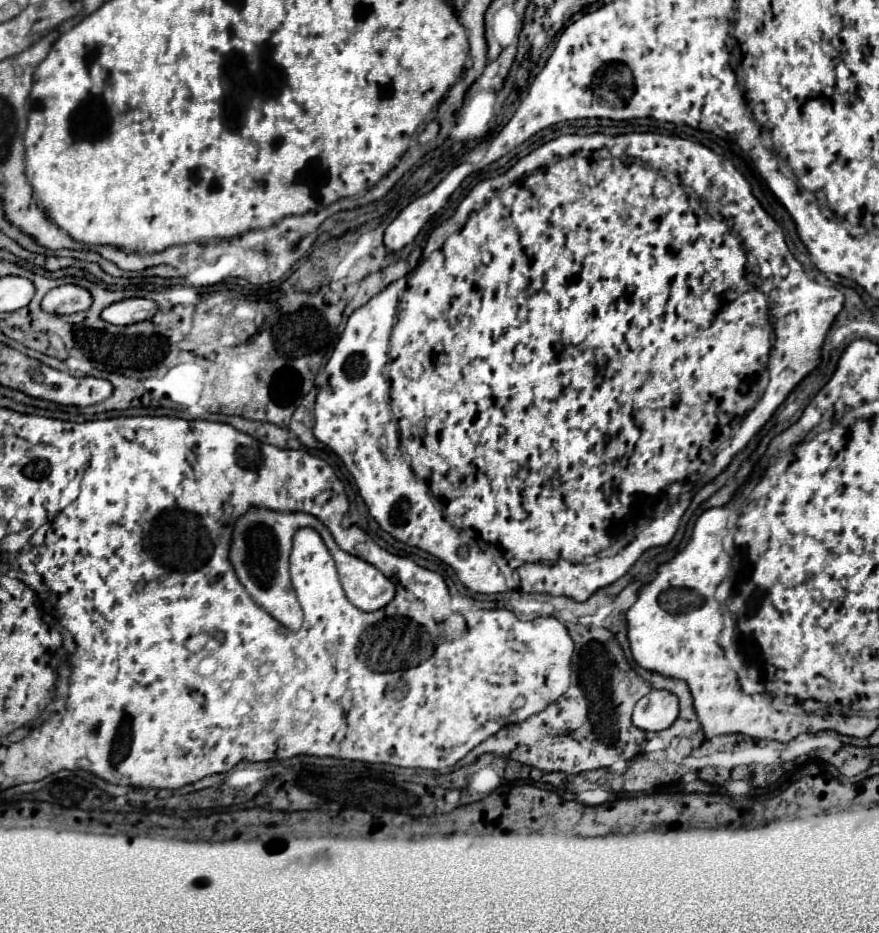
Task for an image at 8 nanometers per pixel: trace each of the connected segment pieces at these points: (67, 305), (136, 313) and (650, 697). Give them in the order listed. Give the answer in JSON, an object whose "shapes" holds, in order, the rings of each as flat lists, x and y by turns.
{"shapes":[[[60,285,48,291,40,303,42,311,54,315,72,315,78,311,86,311,90,305,92,305,90,293,78,285]],[[124,299,108,305,102,311,102,319,112,325,132,325,138,321,146,321,154,317,156,305,148,299]],[[650,691,644,695,632,715,632,723,642,731,664,731,678,717,678,699,670,691]]]}

